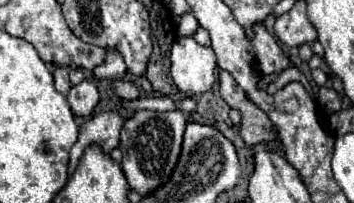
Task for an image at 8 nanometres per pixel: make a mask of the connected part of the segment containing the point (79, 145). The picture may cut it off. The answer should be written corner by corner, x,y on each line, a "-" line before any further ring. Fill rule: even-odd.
102,111
102,113
92,115
82,125
80,137
70,151
70,171
76,169
78,159
82,157
82,151
92,143
98,143
104,149
104,153
110,153
114,147
118,147
124,121
126,119
118,111

